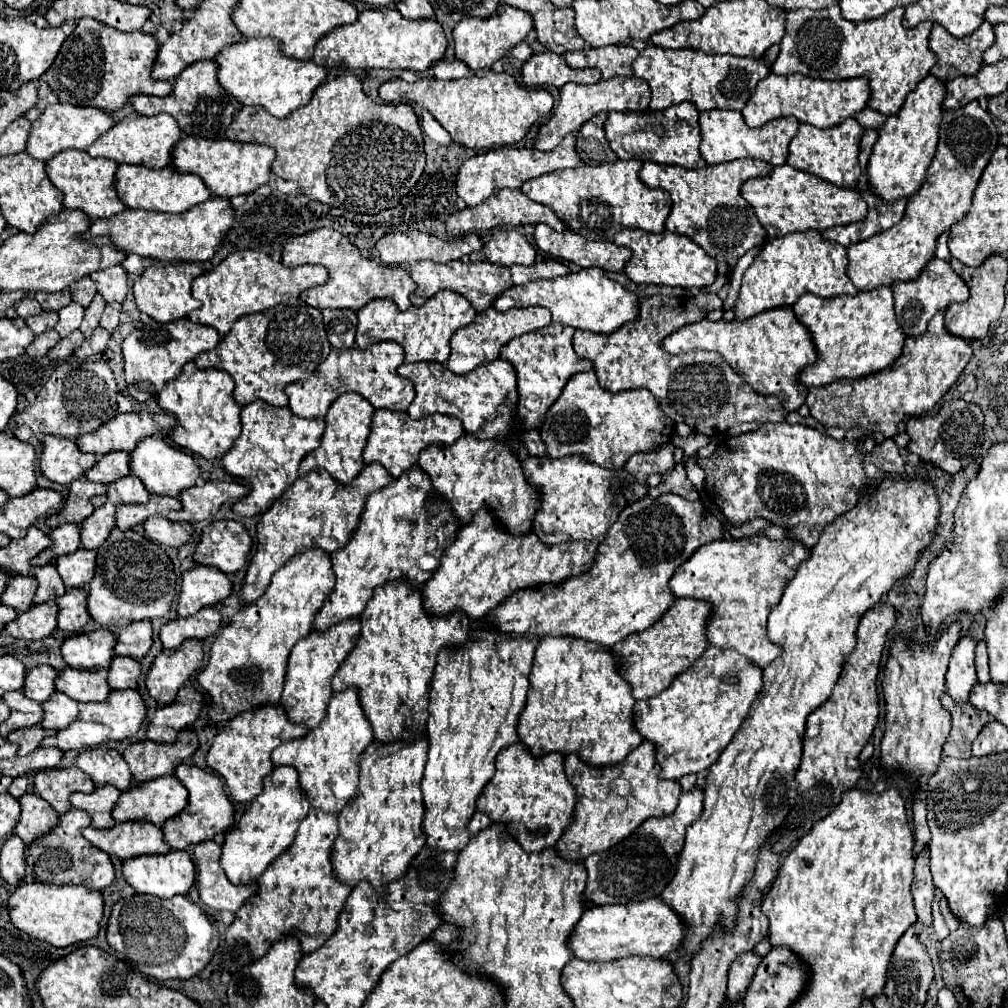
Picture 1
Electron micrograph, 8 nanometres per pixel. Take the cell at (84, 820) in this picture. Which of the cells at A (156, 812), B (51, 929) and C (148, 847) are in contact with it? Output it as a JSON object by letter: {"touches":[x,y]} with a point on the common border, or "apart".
{"A":"apart","B":{"touches":[69,883]},"C":{"touches":[94,844]}}

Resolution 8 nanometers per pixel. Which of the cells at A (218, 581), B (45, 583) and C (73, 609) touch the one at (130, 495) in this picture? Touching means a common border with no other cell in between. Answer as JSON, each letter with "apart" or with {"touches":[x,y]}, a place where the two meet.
{"A":"apart","B":"apart","C":"apart"}

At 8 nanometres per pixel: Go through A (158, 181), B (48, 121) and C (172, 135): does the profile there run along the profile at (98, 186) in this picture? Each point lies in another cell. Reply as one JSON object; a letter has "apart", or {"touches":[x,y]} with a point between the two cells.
{"A":{"touches":[116,188]},"B":{"touches":[66,149]},"C":{"touches":[102,157]}}

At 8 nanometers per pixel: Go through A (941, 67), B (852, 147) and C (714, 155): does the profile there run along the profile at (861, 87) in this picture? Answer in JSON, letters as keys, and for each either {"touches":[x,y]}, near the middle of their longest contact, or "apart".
{"A":"apart","B":{"touches":[826,127]},"C":{"touches":[767,121]}}

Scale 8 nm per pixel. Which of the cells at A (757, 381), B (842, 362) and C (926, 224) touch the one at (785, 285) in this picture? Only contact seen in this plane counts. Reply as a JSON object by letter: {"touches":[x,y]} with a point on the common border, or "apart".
{"A":{"touches":[762,312]},"B":{"touches":[823,297]},"C":{"touches":[846,272]}}

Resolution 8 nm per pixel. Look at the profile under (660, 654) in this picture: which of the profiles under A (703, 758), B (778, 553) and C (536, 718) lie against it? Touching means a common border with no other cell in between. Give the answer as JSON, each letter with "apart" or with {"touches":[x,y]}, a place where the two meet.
{"A":{"touches":[674,678]},"B":{"touches":[710,614]},"C":{"touches":[621,674]}}

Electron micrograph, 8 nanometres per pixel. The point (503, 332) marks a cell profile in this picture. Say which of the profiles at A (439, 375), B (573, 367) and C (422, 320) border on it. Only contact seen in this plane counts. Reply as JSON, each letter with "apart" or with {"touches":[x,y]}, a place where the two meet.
{"A":{"touches":[471,369]},"B":{"touches":[521,335]},"C":{"touches":[453,333]}}

